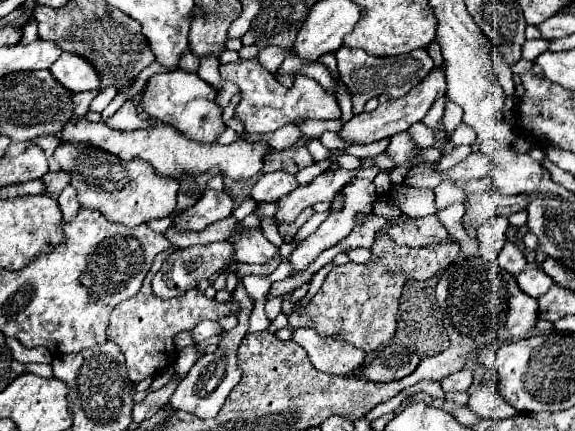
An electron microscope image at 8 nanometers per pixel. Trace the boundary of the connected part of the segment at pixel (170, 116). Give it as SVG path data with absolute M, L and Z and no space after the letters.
M173 70L173 72L163 72L155 74L147 80L145 86L145 96L141 102L141 108L151 116L157 118L181 134L197 140L197 142L215 142L219 134L225 130L225 124L221 120L221 108L217 104L217 88L205 84L197 74L193 72L183 72L183 70Z

